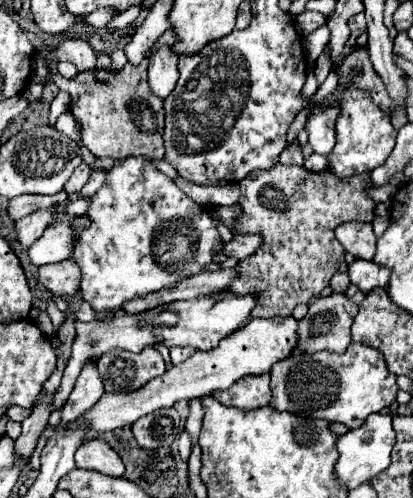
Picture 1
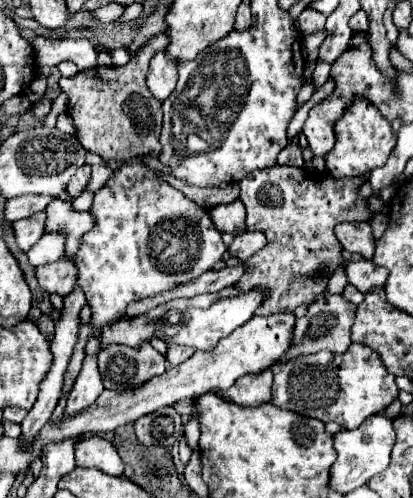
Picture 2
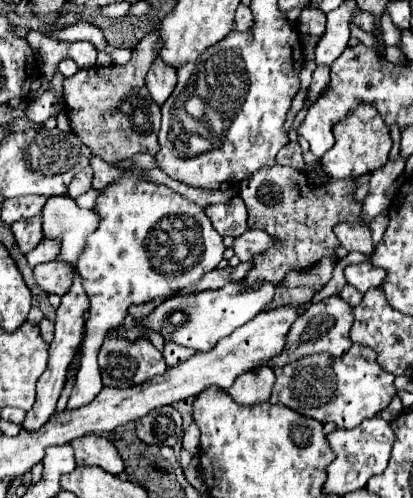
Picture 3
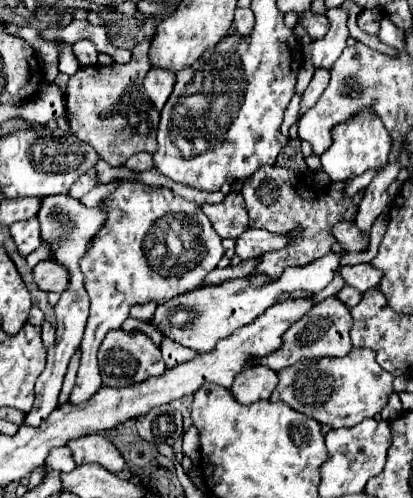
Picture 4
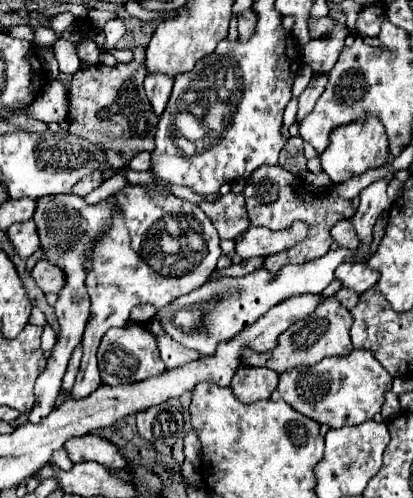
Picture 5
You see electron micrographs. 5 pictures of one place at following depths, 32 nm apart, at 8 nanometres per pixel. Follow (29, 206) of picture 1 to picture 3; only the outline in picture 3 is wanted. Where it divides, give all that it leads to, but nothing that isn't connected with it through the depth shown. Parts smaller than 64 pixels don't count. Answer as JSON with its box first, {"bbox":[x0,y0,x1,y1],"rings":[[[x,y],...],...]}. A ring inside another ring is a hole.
{"bbox":[2,196,48,224],"rings":[[[20,196],[20,198],[4,200],[2,222],[14,224],[16,220],[26,220],[26,218],[36,216],[44,208],[46,200],[48,196]]]}

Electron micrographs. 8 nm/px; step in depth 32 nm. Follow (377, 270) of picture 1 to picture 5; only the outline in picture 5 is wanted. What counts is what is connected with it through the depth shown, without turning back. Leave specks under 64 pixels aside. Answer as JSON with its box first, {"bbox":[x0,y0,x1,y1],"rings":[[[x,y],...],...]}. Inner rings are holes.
{"bbox":[336,262,380,294],"rings":[[[360,262],[360,264],[340,264],[338,270],[336,270],[336,278],[340,278],[346,288],[356,290],[358,294],[376,286],[376,282],[380,280],[378,272],[368,268],[368,264],[364,264],[364,262]]]}

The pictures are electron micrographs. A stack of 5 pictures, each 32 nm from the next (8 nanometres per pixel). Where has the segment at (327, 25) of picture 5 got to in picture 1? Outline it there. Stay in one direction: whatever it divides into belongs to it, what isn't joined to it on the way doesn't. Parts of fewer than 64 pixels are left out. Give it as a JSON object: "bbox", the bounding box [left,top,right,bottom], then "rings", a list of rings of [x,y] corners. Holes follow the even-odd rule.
{"bbox":[296,12,326,36],"rings":[[[302,12],[298,18],[296,18],[296,26],[300,28],[300,32],[304,36],[312,34],[316,28],[320,28],[322,24],[326,24],[326,16],[320,14],[320,12]]]}

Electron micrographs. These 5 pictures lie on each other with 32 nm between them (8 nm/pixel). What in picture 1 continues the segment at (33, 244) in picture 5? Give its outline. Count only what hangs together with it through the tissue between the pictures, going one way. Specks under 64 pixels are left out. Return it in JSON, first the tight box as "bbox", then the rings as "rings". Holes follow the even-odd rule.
{"bbox":[16,208,56,248],"rings":[[[46,208],[46,210],[38,210],[38,212],[30,214],[30,216],[20,218],[16,222],[16,232],[18,232],[20,244],[24,248],[30,248],[42,236],[42,232],[48,228],[54,214],[56,214],[54,208]]]}

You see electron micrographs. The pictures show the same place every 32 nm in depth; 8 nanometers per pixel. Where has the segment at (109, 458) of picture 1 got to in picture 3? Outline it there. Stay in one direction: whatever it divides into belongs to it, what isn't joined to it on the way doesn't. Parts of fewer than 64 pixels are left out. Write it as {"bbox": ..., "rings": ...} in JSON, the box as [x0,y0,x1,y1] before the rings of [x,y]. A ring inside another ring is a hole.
{"bbox":[70,434,124,476],"rings":[[[92,434],[92,436],[76,438],[70,444],[74,448],[78,466],[100,466],[114,476],[124,472],[124,462],[110,440]]]}

